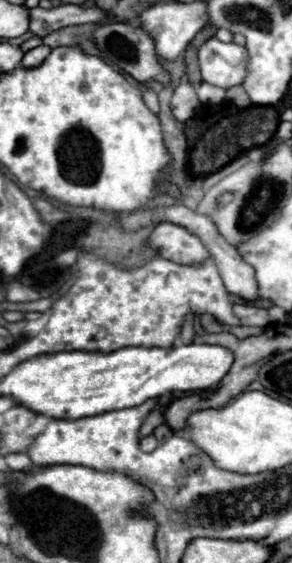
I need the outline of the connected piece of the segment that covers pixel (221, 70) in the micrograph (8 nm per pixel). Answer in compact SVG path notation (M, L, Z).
M216 37L208 39L198 49L198 67L204 83L228 89L244 81L248 51L236 43L222 43Z

